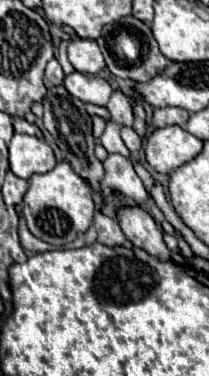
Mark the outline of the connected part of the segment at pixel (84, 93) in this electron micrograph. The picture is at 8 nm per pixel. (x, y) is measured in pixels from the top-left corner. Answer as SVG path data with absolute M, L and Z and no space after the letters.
M73 71L69 77L65 77L65 89L83 103L93 103L93 105L107 105L113 91L105 79L87 77L79 71Z

